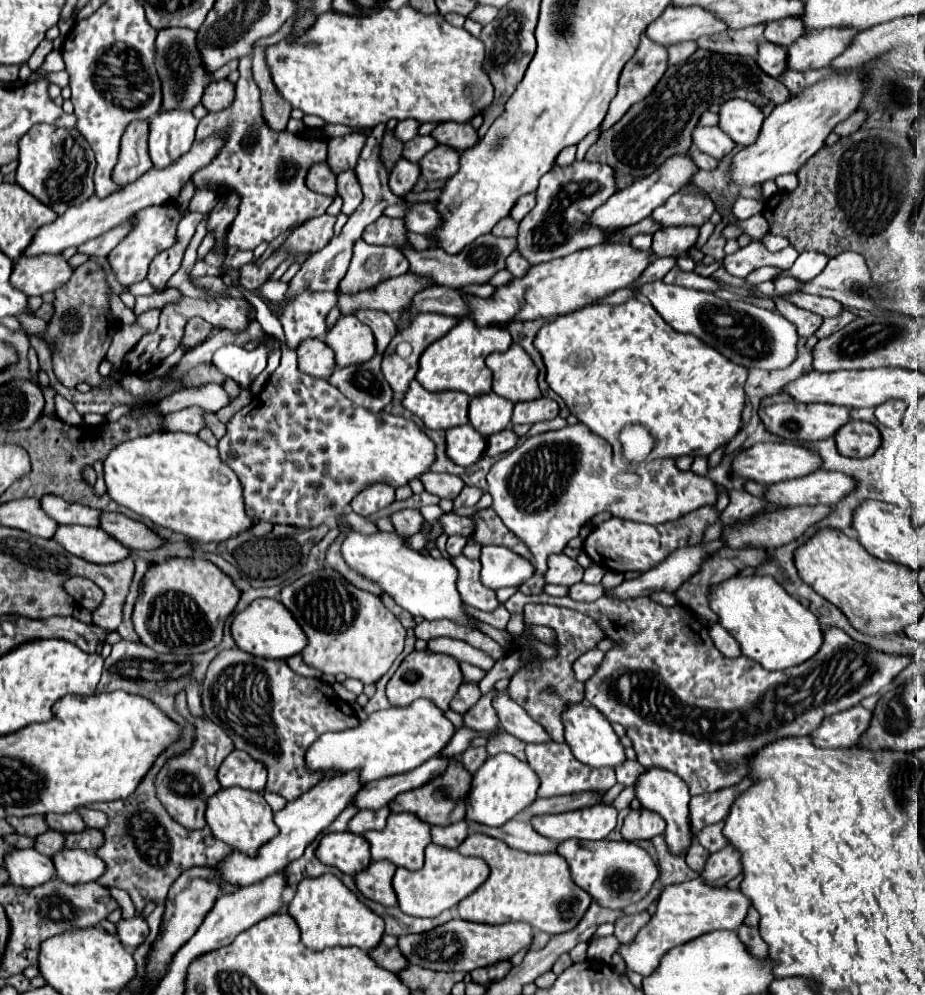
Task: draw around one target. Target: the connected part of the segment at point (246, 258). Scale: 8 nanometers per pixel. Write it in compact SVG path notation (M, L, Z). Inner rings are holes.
M238 250L233 256L226 254L224 265L227 267L240 268L244 264L249 263L253 259L253 251Z

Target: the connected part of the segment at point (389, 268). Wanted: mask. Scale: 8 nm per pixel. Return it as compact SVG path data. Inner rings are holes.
M358 240L352 252L352 262L338 286L338 294L354 294L408 272L408 260L392 246L370 246Z

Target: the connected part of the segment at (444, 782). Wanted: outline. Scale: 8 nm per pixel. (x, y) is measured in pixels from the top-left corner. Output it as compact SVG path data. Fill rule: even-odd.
M456 760L448 766L448 770L434 778L432 782L416 788L416 790L410 790L410 792L402 792L398 794L390 804L390 812L408 812L408 814L414 814L418 816L422 822L430 824L430 826L448 826L448 824L454 824L454 822L460 822L464 820L464 798L470 790L470 774L462 768L462 764Z

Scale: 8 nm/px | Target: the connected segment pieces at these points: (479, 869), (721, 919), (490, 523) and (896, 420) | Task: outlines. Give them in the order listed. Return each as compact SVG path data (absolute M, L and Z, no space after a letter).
M428 844L424 866L416 872L410 872L406 868L396 868L392 886L398 896L398 908L404 910L404 914L432 918L448 908L454 908L462 898L466 898L478 886L482 886L482 882L486 882L488 876L490 876L490 868L484 860L460 856L458 850Z
M702 878L666 886L652 920L638 932L630 946L620 946L618 952L624 956L628 970L638 972L640 976L650 976L660 966L662 956L674 946L686 944L714 930L738 930L750 906L752 902L748 902L740 890L730 890L728 886L710 886Z
M492 508L488 510L480 510L474 516L476 522L476 530L472 534L472 538L480 544L496 544L496 546L508 546L510 550L514 550L516 554L530 558L530 550L528 546L524 546L524 542L520 542L520 538L516 538L516 534L512 534L504 522L500 522L500 518L494 514Z
M890 400L890 402L884 402L876 408L878 422L888 428L896 428L906 414L908 414L908 404L902 400Z

